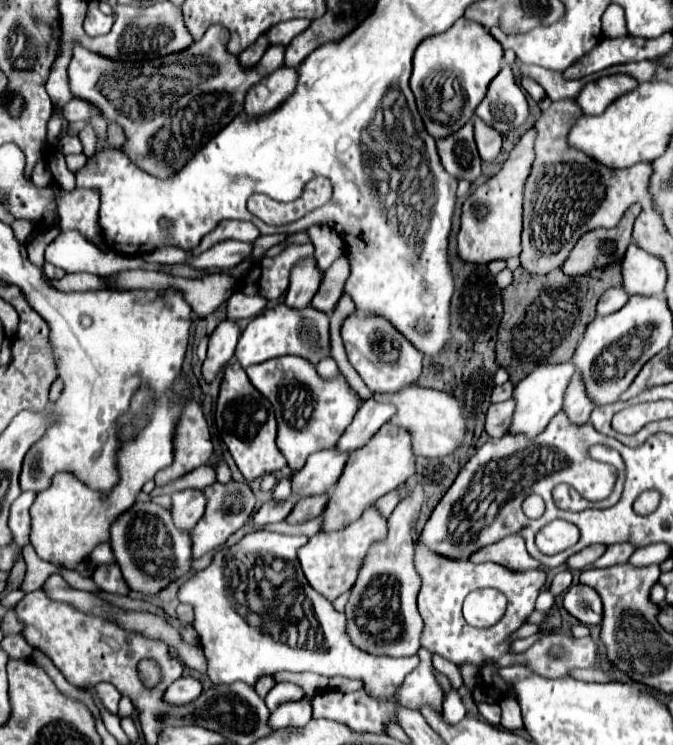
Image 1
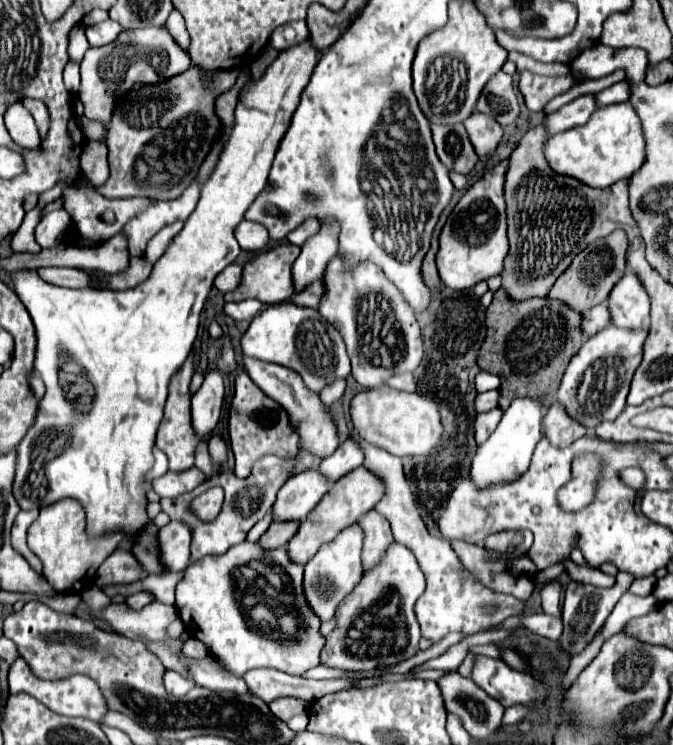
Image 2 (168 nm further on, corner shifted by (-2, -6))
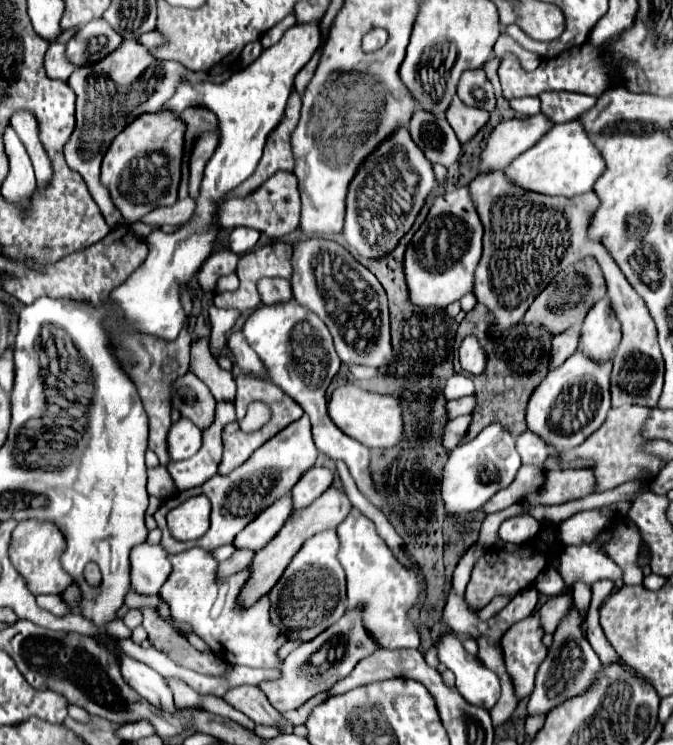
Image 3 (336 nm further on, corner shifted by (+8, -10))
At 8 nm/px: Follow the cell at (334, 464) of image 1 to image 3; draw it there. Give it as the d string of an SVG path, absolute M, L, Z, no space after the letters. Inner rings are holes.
M285 495L281 499L277 499L277 503L273 503L271 507L267 507L261 515L257 515L257 519L253 519L253 523L249 523L237 537L235 537L235 547L249 547L253 551L263 549L277 533L279 529L285 525L285 521L289 519L289 515L293 513L293 499L291 495Z

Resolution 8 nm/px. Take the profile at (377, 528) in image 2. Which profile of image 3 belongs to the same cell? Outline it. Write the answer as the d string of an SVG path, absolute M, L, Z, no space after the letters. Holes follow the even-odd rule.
M353 509L347 519L337 527L341 541L339 561L347 573L349 607L363 603L363 621L373 639L387 649L419 649L419 633L413 629L407 611L417 601L419 583L415 573L397 563L385 541L377 535L373 521Z

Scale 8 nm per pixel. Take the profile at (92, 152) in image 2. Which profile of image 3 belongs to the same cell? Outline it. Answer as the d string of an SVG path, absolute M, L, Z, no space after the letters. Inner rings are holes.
M125 39L121 43L121 47L117 47L117 51L111 51L105 59L89 65L89 67L77 67L73 71L73 75L69 77L67 83L77 95L77 127L75 127L69 143L65 145L65 157L67 157L67 165L73 171L77 171L83 177L83 181L87 183L89 193L95 199L95 203L99 205L109 227L127 225L121 211L117 211L117 207L113 205L107 187L99 179L101 159L103 159L109 143L113 141L113 137L131 119L135 119L143 113L159 111L173 97L175 87L181 77L187 77L191 81L209 79L214 83L223 83L231 74L232 71L221 64L207 71L193 73L193 71L187 71L177 61L163 61L163 59L159 61L151 55L149 49L145 49L145 45L137 43L135 39Z

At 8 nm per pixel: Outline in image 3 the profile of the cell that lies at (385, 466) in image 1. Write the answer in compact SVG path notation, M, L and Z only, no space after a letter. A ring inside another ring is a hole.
M329 487L321 497L317 497L309 507L303 507L301 511L293 511L293 515L287 519L285 527L275 535L275 539L271 539L255 557L251 563L251 579L245 585L245 591L241 593L241 603L243 605L253 605L263 593L271 591L277 583L277 579L281 579L287 563L293 559L293 555L297 555L297 551L303 547L303 543L307 539L311 539L313 535L325 531L325 529L335 529L351 511L351 503L347 499L347 495L339 489L339 487Z

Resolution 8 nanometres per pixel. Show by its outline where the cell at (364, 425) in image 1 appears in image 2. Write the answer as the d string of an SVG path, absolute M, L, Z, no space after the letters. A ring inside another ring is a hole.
M349 437L345 443L337 447L337 451L329 457L325 457L319 465L319 473L325 475L331 483L339 481L343 475L353 471L363 463L363 453L357 447L355 437Z

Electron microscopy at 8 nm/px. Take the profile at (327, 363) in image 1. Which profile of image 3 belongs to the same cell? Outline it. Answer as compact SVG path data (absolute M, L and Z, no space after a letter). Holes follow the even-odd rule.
M303 415L299 421L291 423L289 427L279 431L273 439L269 439L269 443L259 447L259 451L255 451L241 467L231 471L227 477L215 475L207 483L203 483L201 487L181 491L181 493L165 499L155 513L155 521L157 521L159 529L163 531L161 543L165 545L165 549L169 553L183 553L183 551L193 549L193 547L201 547L205 551L215 551L217 547L231 543L235 539L235 535L241 529L245 529L247 523L251 523L261 509L269 507L275 499L287 495L293 489L293 485L299 481L299 477L315 465L315 459L317 459L317 449L315 449L313 437L311 437L311 423L309 423L309 417ZM201 493L205 493L211 501L211 527L209 527L209 531L197 541L177 541L177 539L173 539L173 535L169 533L167 523L165 523L167 511L173 509L175 505L183 503L185 499L189 499L193 495L201 495ZM251 503L259 503L259 509L251 509L249 507Z

